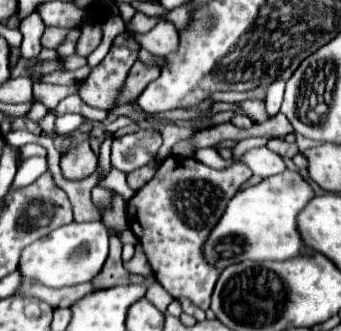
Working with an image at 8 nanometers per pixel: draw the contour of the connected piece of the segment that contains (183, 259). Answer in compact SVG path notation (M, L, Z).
M168 157L160 163L152 181L148 181L126 205L128 227L138 237L154 277L176 299L186 297L200 309L210 307L210 295L218 279L218 271L202 257L202 243L218 223L226 203L250 179L246 165L232 165L216 171L192 157Z

